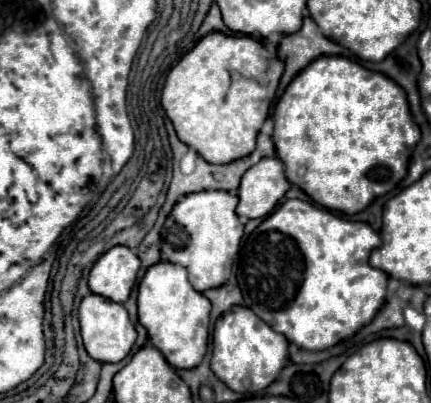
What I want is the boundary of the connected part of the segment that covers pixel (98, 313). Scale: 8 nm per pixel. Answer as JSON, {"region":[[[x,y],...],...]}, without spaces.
{"region":[[[88,293],[78,307],[78,319],[80,319],[80,333],[82,333],[84,347],[92,359],[96,359],[100,363],[118,363],[130,353],[130,349],[136,341],[136,329],[128,317],[128,311],[124,309],[124,305],[104,299],[100,295]]]}

